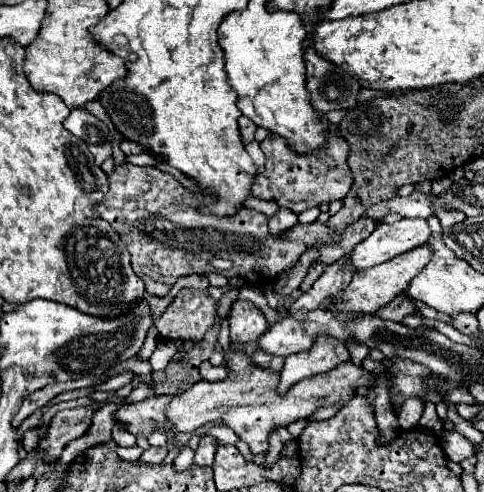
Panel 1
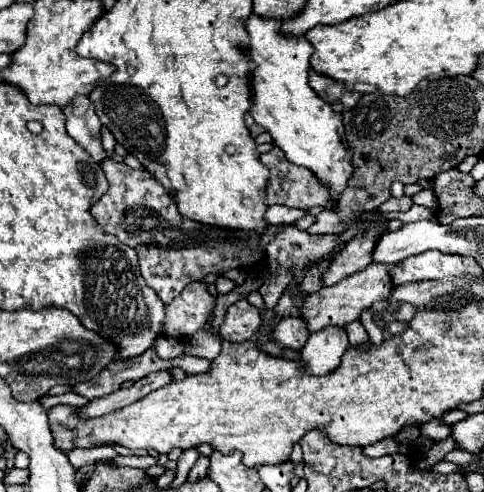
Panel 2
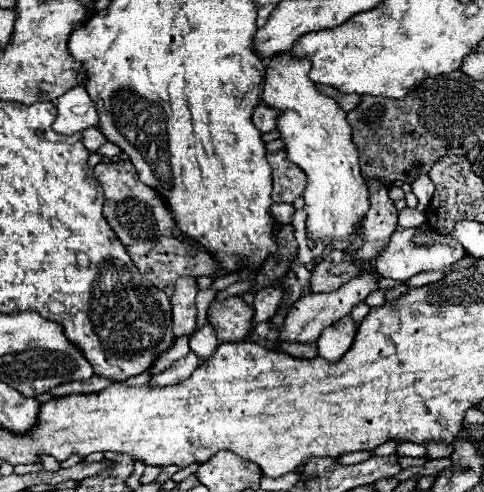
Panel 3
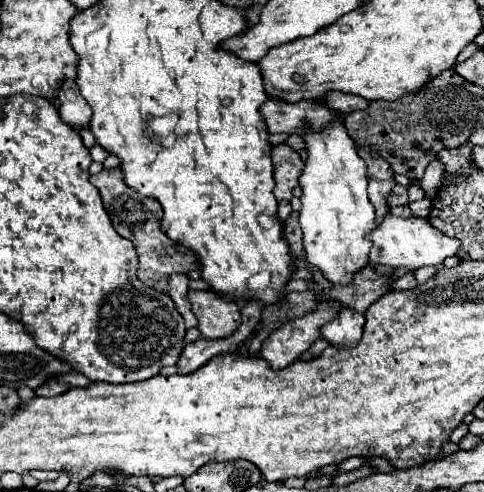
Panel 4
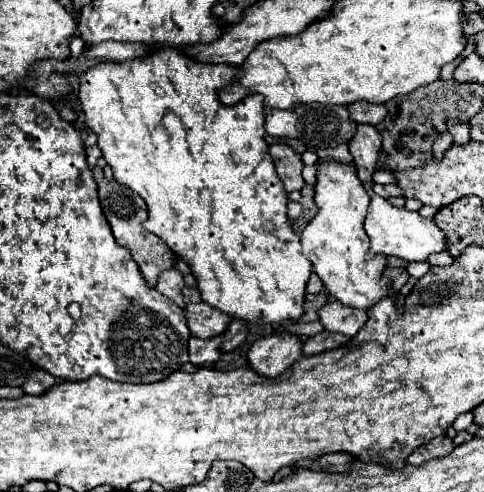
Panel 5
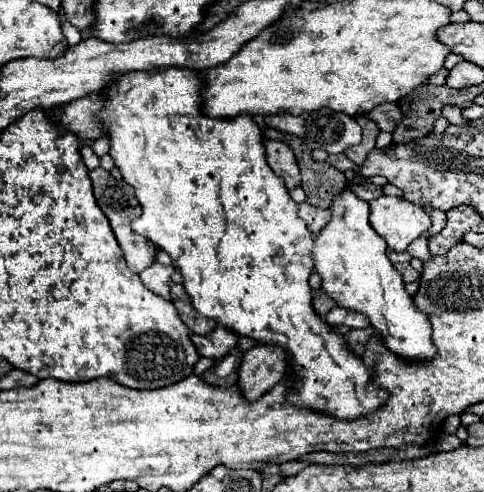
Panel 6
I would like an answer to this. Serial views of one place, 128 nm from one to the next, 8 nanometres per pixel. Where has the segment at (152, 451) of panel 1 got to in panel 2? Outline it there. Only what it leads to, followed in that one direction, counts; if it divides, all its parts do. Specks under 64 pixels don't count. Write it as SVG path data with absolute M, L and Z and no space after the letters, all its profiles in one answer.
M146 454L146 456L114 456L112 460L116 460L118 464L124 464L124 466L130 466L130 468L142 468L142 470L146 470L146 468L158 464L158 460L152 458L150 454Z

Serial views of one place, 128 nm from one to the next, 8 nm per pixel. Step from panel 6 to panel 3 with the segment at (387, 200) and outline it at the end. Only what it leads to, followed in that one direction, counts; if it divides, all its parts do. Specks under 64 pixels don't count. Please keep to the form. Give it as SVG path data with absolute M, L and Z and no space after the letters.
M398 230L390 238L386 250L376 258L376 272L384 278L394 278L398 282L406 282L410 276L430 270L442 270L454 266L454 262L466 256L464 248L456 244L456 240L448 240L448 244L432 244L432 248L412 248L410 232Z

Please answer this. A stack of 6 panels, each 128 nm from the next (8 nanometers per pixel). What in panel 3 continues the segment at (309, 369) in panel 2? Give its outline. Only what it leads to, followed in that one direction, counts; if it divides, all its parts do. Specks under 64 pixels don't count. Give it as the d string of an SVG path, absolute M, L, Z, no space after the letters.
M350 316L338 320L336 324L324 328L324 332L320 334L318 354L328 362L340 360L346 354L346 350L352 346L354 334L356 334L356 326Z

